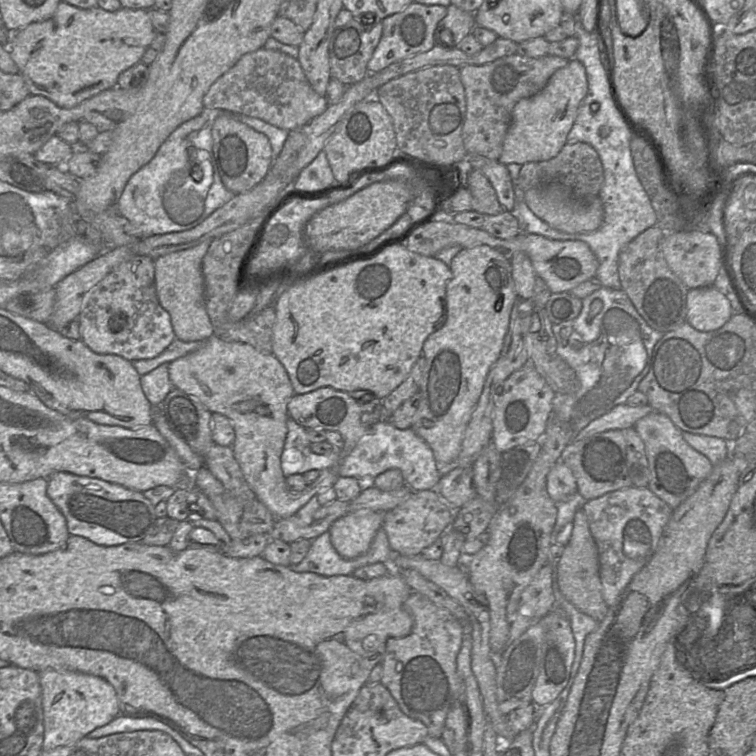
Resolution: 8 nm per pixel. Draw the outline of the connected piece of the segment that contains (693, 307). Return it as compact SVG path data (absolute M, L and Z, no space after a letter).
M713 286L689 289L686 322L702 332L721 328L733 315L730 301Z

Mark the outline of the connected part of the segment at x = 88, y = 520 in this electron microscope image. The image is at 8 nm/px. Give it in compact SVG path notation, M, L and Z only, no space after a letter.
M57 472L47 482L47 495L64 515L70 535L84 537L101 546L140 542L158 519L155 505L140 491L68 472Z

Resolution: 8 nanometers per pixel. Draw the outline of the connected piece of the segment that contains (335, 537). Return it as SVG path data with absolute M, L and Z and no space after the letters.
M362 510L347 513L334 521L328 532L338 554L345 559L364 555L383 526L385 514Z

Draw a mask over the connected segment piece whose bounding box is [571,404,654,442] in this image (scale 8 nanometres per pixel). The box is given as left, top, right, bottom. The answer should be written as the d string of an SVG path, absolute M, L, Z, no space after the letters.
M649 404L643 406L618 405L607 414L595 419L581 431L574 434L574 438L571 442L582 440L608 430L623 430L625 428L634 427L640 418L653 411L654 409Z

